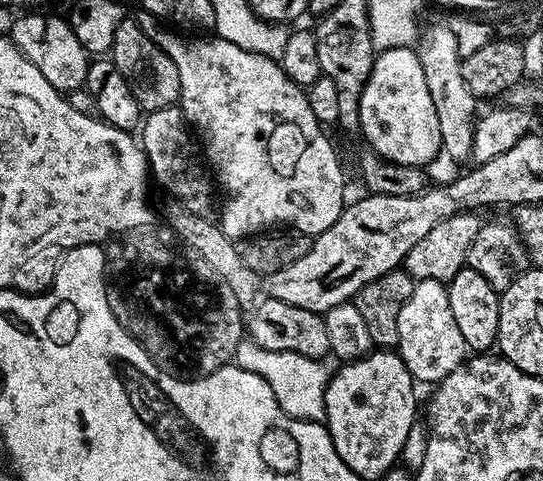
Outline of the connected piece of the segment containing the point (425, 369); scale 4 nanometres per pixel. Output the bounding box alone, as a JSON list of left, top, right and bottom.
[398,280,469,383]

